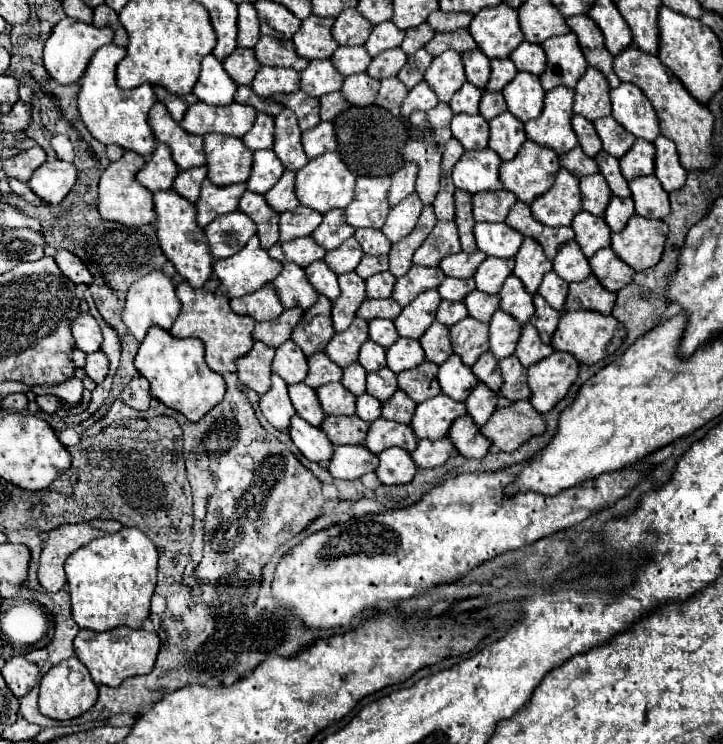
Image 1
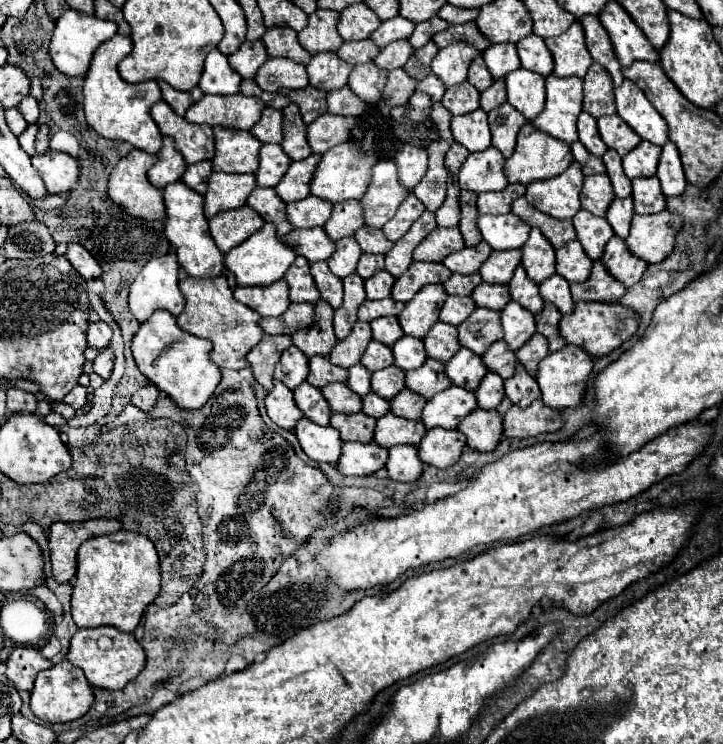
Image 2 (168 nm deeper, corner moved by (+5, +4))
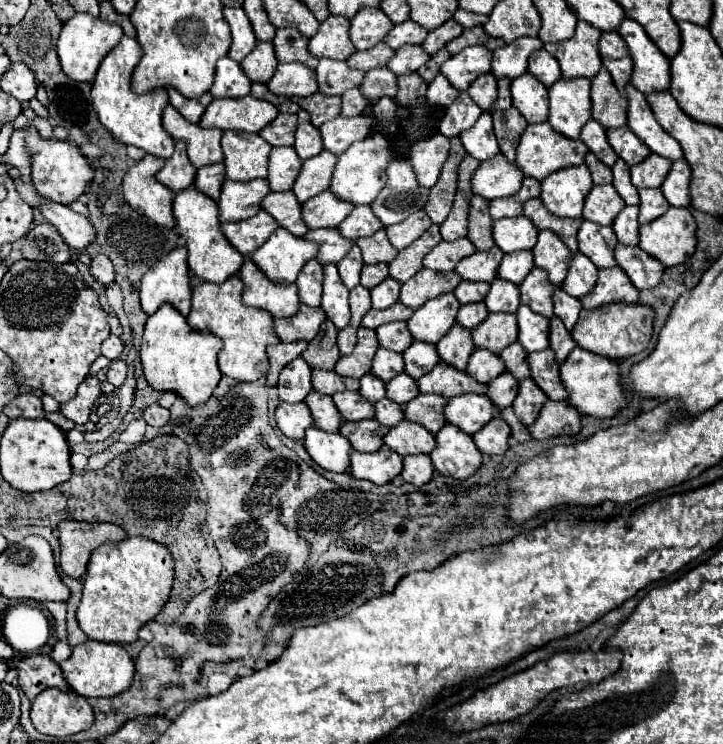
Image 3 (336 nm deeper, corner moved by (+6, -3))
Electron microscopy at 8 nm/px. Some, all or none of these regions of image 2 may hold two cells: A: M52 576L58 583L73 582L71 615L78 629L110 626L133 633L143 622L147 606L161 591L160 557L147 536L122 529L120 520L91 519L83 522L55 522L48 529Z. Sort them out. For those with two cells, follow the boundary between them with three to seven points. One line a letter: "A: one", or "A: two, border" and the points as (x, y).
A: two, border (122, 529), (90, 537), (78, 548), (73, 581)

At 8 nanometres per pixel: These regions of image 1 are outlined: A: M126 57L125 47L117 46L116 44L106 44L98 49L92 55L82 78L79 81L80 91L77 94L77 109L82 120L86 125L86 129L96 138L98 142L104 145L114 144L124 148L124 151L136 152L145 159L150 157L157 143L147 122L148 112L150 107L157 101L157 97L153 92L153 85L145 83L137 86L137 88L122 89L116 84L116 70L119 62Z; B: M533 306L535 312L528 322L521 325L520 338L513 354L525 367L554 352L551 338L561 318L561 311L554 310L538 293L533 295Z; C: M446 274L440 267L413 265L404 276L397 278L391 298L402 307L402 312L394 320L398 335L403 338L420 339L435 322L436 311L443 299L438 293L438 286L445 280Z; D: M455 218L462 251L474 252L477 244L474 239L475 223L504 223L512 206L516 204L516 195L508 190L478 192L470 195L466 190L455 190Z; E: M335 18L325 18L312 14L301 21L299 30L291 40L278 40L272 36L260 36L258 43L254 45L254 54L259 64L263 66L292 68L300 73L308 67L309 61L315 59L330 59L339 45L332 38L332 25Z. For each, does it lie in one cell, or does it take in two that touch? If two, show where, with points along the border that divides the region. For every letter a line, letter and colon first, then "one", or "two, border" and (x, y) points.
A: one
B: two, border (529, 320), (539, 337), (550, 345)
C: two, border (437, 289), (431, 287), (424, 290), (402, 307)
D: two, border (472, 195), (471, 212), (475, 222)
E: two, border (291, 38), (293, 49), (301, 57), (309, 60)

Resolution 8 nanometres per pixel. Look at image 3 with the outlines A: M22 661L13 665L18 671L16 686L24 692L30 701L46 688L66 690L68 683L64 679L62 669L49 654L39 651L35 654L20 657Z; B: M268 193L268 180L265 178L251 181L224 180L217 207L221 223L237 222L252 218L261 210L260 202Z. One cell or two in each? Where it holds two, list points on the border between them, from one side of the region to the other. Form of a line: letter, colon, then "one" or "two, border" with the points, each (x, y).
A: one
B: one

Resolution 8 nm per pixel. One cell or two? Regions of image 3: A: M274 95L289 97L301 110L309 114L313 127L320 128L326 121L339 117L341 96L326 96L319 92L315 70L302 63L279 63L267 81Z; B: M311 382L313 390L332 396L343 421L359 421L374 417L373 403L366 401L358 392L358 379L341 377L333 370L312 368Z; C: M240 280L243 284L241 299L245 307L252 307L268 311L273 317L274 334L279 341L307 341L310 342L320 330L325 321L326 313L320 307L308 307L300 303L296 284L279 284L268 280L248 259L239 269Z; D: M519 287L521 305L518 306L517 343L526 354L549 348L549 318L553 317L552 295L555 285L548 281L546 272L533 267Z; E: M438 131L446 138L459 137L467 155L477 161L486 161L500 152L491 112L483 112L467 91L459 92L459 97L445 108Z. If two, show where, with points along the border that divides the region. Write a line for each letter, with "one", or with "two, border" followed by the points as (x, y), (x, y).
A: two, border (318, 92), (315, 91), (307, 96), (298, 96), (292, 99)
B: two, border (357, 390), (345, 389), (330, 395)
C: two, border (300, 303), (294, 314), (273, 318)
D: two, border (521, 304), (525, 304), (537, 314), (548, 318)
E: two, border (482, 111), (475, 123), (459, 136)

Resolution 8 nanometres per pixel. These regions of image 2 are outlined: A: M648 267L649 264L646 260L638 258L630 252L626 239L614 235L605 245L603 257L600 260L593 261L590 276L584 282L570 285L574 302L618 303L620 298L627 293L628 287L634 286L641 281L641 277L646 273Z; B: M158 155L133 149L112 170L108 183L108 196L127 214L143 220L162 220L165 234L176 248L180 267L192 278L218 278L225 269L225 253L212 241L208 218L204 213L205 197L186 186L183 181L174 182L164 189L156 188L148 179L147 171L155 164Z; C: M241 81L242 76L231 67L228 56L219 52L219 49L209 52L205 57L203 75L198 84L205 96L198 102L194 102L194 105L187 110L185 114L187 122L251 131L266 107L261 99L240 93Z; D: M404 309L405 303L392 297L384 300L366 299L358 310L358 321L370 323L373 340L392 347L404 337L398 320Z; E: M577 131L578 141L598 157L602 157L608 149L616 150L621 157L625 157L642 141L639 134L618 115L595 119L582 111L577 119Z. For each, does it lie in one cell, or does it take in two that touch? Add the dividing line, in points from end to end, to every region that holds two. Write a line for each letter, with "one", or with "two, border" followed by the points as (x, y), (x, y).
A: two, border (599, 260), (603, 262), (606, 269), (620, 282), (628, 286)
B: two, border (164, 189), (164, 205), (164, 220)
C: two, border (239, 93), (227, 95), (204, 94)
D: two, border (397, 317), (395, 315), (377, 317), (370, 323)
E: two, border (597, 119), (596, 123), (600, 138), (608, 148)

